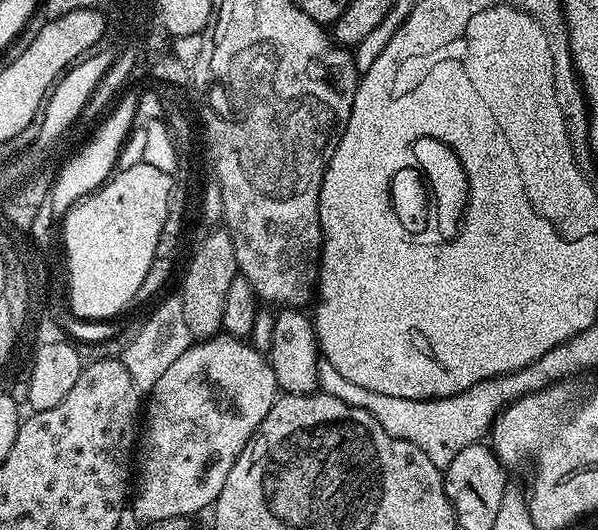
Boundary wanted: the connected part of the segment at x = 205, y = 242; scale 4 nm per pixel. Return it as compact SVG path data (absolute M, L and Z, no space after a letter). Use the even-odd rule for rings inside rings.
M212 228L200 242L200 247L192 254L188 262L188 271L184 274L184 283L178 290L182 300L182 316L186 316L186 328L190 328L193 339L213 338L222 330L222 307L226 305L226 292L230 284L238 277L234 240L230 240L227 229Z

